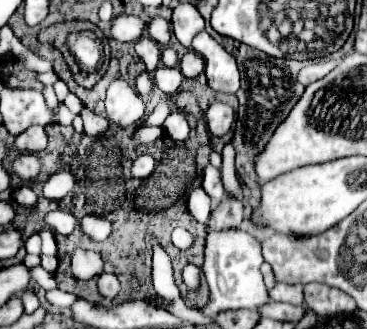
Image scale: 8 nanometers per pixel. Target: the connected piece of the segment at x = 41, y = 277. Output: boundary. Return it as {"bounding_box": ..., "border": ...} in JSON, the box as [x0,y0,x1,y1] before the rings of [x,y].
{"bounding_box":[30,267,58,291],"border":[[[34,267],[34,269],[30,269],[30,273],[32,273],[34,281],[36,281],[36,283],[38,283],[42,289],[46,289],[46,291],[58,289],[58,283],[56,283],[54,275],[50,275],[48,271],[44,271],[42,267]]]}

